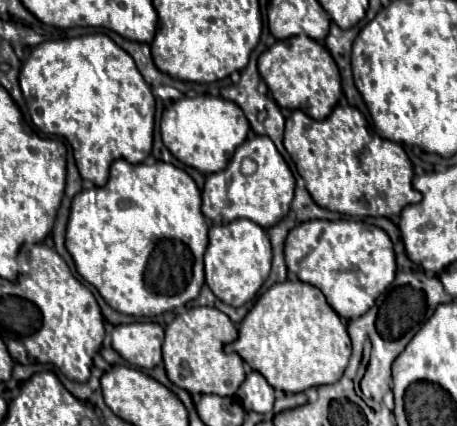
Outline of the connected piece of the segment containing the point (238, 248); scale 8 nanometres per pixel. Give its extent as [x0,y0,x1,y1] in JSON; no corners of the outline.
[204,219,272,307]

